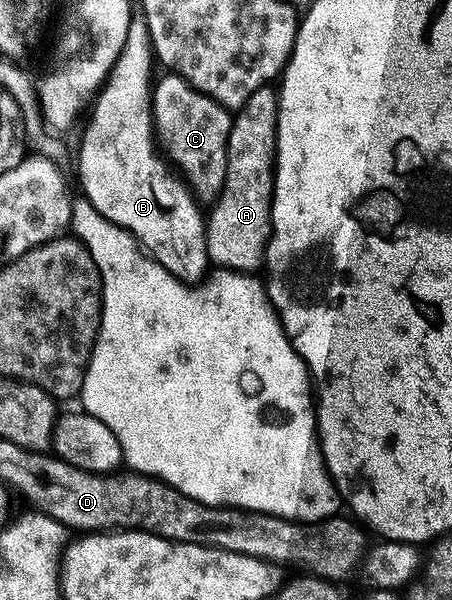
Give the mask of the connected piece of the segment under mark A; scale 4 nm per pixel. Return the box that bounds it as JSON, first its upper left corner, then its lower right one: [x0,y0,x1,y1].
[205,85,278,273]

